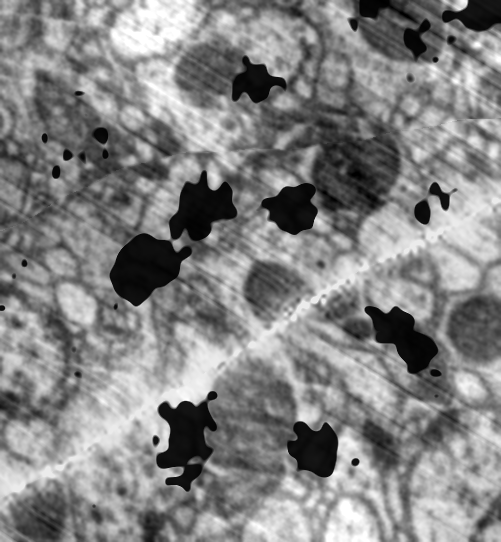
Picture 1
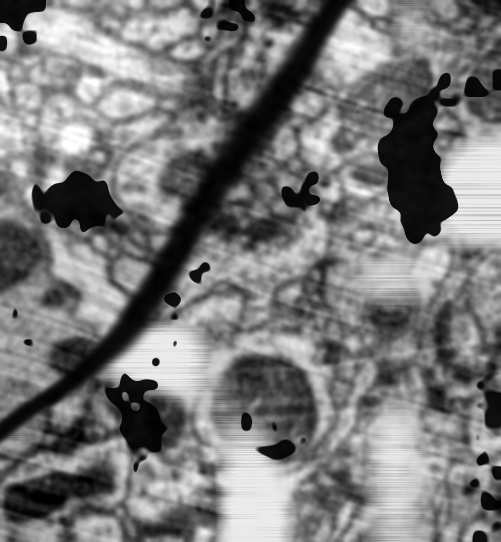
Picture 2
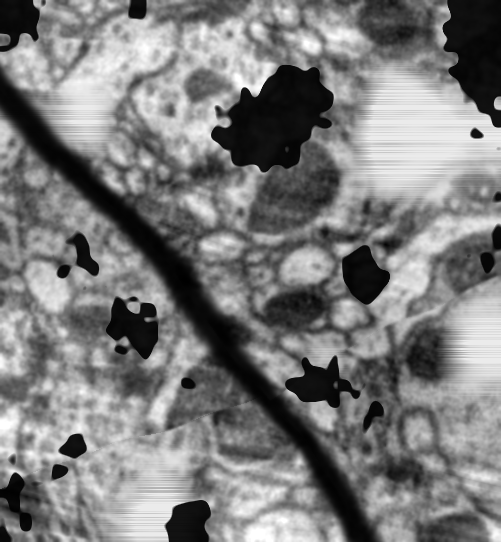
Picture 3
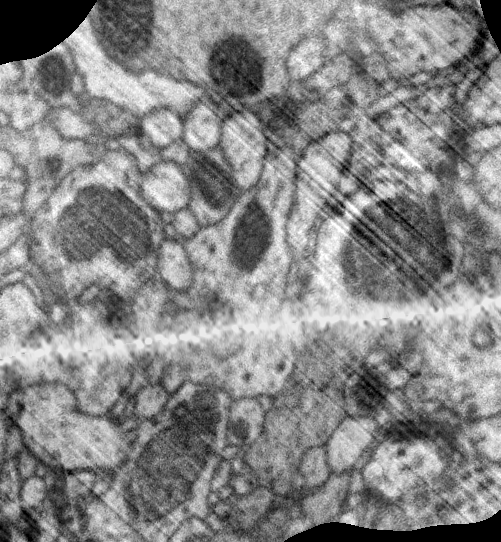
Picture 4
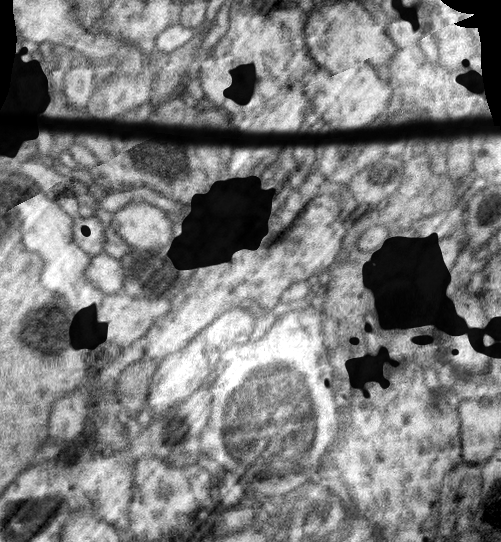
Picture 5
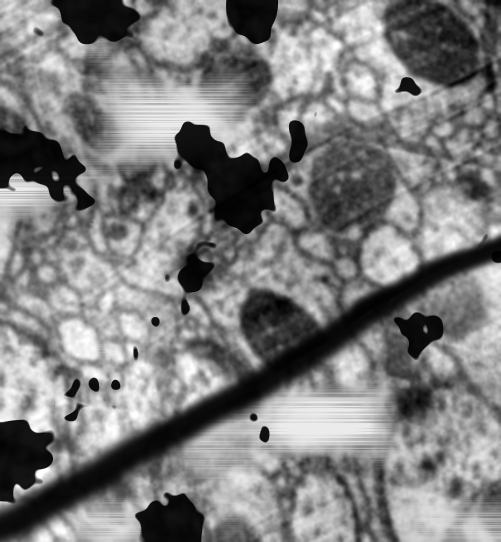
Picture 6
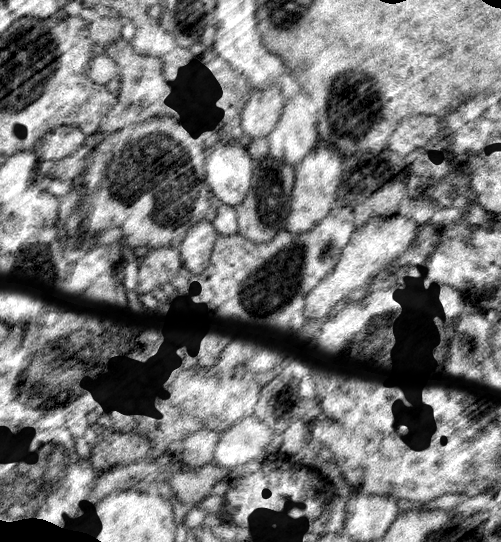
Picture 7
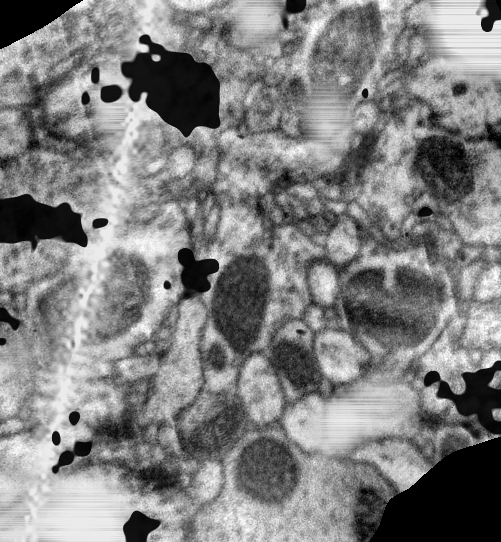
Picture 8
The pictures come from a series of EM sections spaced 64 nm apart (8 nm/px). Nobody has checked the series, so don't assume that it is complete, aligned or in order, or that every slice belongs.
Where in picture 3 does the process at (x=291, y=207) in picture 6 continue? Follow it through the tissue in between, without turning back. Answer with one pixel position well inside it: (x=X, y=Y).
(x=199, y=201)

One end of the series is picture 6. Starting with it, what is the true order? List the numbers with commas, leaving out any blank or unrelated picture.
6, 1, 8, 7, 4, 3, 5, 2

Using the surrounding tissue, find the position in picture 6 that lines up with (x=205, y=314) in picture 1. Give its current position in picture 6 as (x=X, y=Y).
(x=201, y=342)

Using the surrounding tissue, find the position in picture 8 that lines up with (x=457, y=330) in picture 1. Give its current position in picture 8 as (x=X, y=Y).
(x=258, y=451)

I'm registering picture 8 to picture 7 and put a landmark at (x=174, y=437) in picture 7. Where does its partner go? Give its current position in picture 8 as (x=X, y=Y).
(x=216, y=62)

